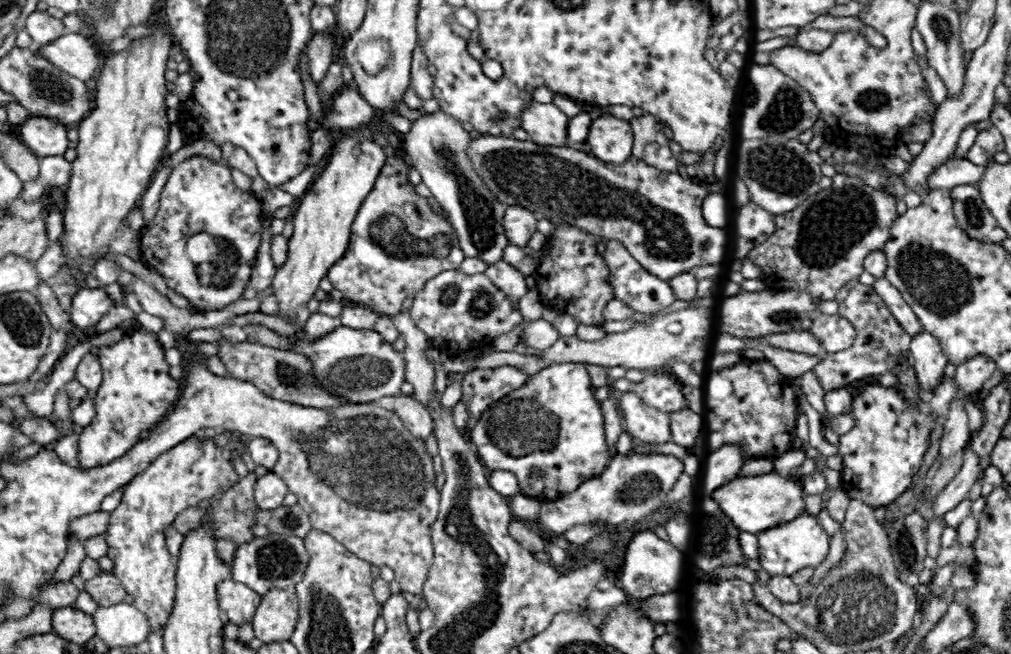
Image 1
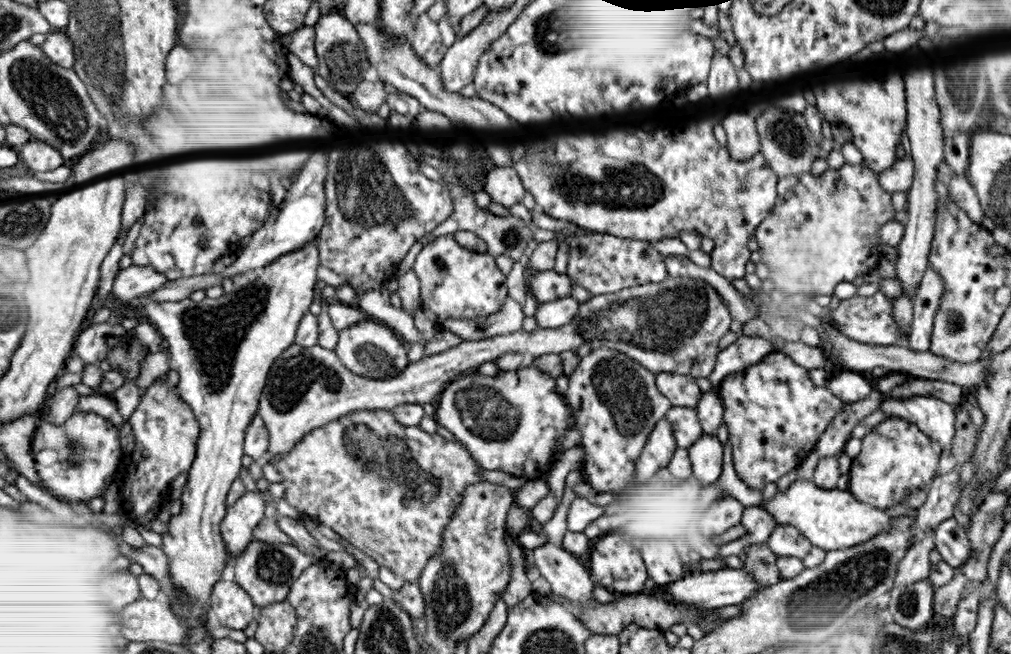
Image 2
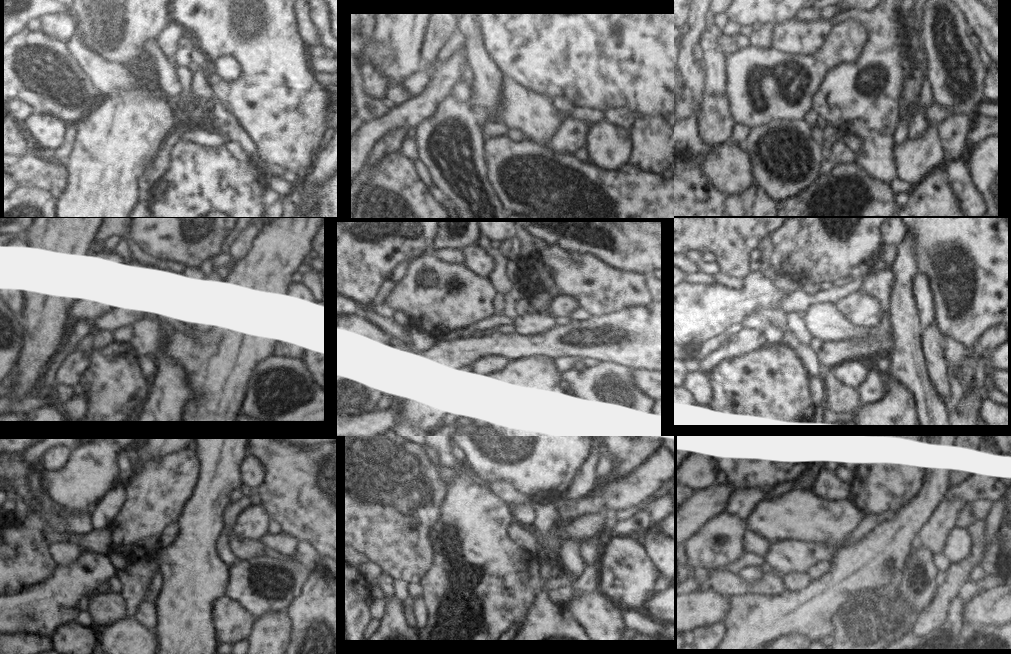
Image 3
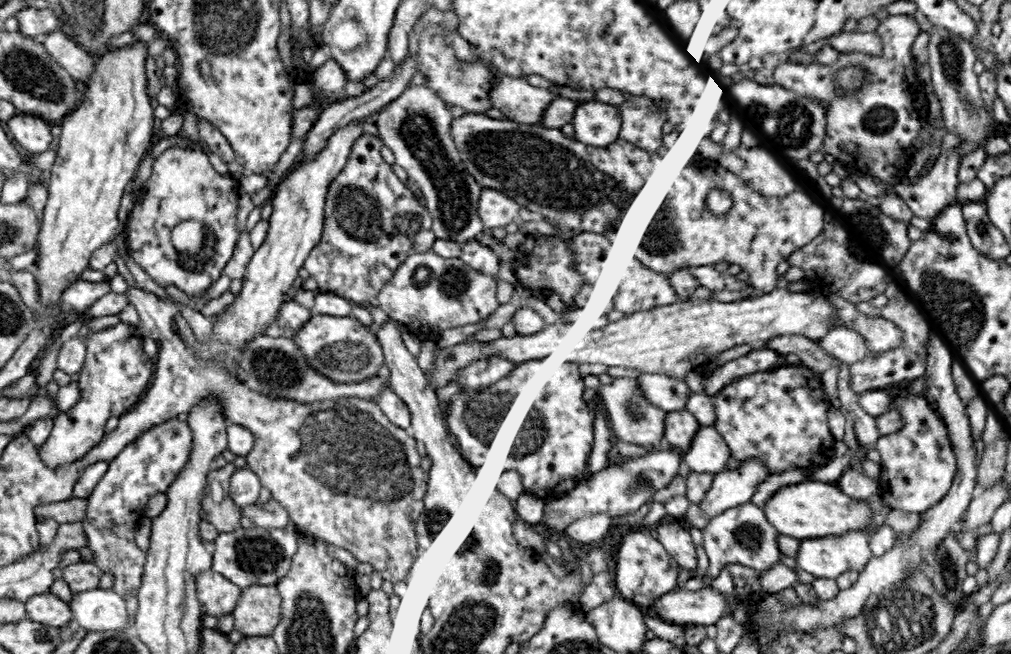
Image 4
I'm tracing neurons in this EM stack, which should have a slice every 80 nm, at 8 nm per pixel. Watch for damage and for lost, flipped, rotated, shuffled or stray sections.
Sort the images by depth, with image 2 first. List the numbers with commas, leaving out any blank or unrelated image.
2, 3, 4, 1

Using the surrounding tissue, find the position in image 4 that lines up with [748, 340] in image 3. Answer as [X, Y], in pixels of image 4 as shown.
[764, 361]

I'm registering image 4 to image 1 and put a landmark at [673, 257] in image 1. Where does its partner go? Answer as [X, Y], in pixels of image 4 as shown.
[670, 252]

